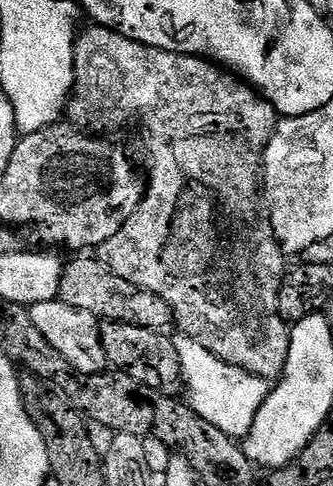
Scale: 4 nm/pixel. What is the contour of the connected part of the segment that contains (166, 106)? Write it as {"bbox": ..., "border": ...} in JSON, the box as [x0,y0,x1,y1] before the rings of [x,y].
{"bbox":[66,24,290,382],"border":[[[94,24],[89,27],[88,29],[85,27],[75,39],[74,87],[66,107],[67,117],[70,116],[69,121],[75,127],[99,134],[98,132],[108,128],[114,130],[138,115],[138,120],[142,123],[142,144],[146,147],[147,154],[151,156],[150,180],[148,176],[148,187],[145,189],[140,206],[134,211],[132,218],[124,222],[122,229],[97,249],[97,259],[101,260],[104,266],[108,266],[112,274],[124,278],[124,282],[132,282],[132,286],[140,286],[164,298],[164,302],[168,302],[168,306],[174,312],[173,323],[176,328],[178,324],[177,331],[181,335],[200,342],[204,350],[216,354],[216,358],[248,374],[264,378],[267,382],[277,381],[282,375],[282,367],[286,364],[290,349],[290,328],[274,305],[278,285],[282,283],[282,278],[288,271],[288,257],[279,246],[270,221],[260,207],[260,177],[264,172],[266,148],[270,145],[270,139],[274,137],[274,129],[278,126],[279,113],[274,111],[273,104],[268,103],[249,84],[229,71],[215,66],[209,60],[204,60],[200,56],[185,56],[179,52],[169,52],[163,48],[153,48],[102,25]]]}

